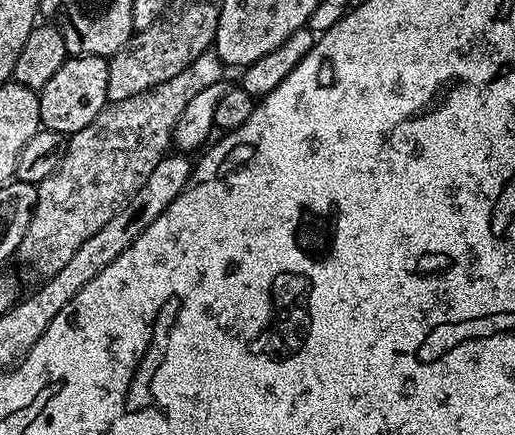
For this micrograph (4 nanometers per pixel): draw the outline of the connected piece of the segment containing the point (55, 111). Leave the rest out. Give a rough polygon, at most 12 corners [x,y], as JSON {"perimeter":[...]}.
{"perimeter":[[68,56],[38,90],[44,129],[89,127],[109,104],[109,61]]}

